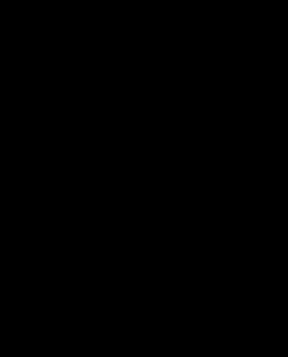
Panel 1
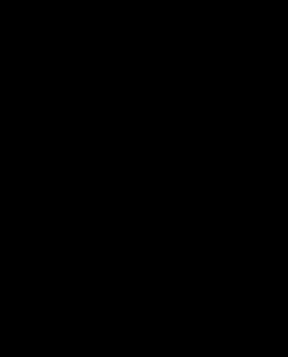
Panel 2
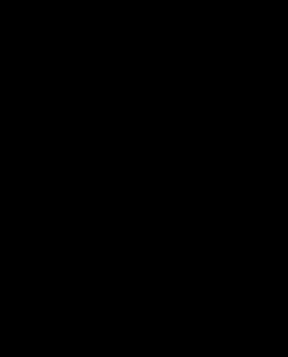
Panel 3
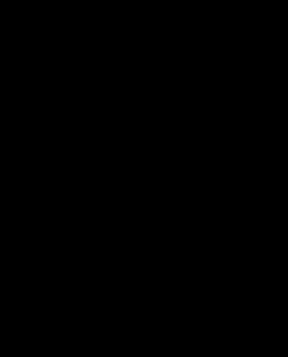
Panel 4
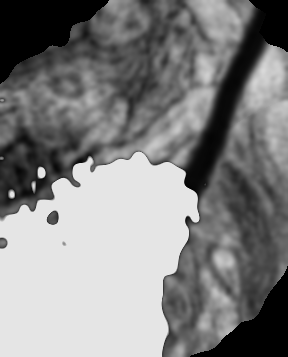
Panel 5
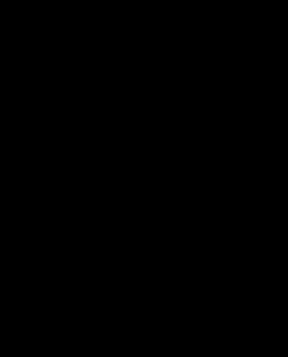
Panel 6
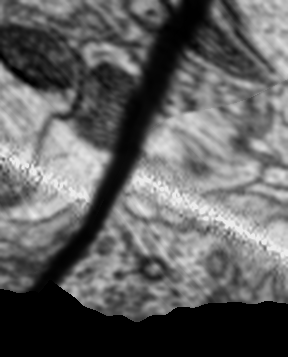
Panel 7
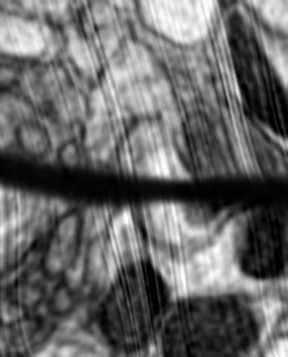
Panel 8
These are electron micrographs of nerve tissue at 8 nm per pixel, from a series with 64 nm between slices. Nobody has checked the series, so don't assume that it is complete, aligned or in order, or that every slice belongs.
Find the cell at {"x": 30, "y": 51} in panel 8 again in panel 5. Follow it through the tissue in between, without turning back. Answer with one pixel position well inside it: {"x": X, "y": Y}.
{"x": 217, "y": 17}

